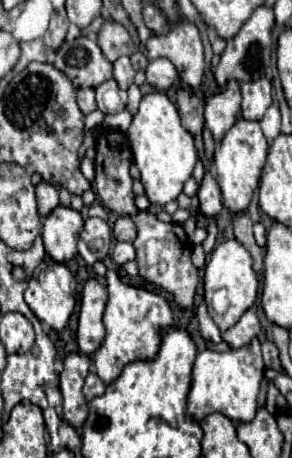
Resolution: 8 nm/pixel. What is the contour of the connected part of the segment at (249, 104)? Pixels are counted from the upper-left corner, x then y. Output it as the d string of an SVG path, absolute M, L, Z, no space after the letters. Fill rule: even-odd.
M263 77L263 79L251 81L251 83L243 83L241 95L243 95L241 115L245 119L261 121L267 107L271 105L271 81Z

